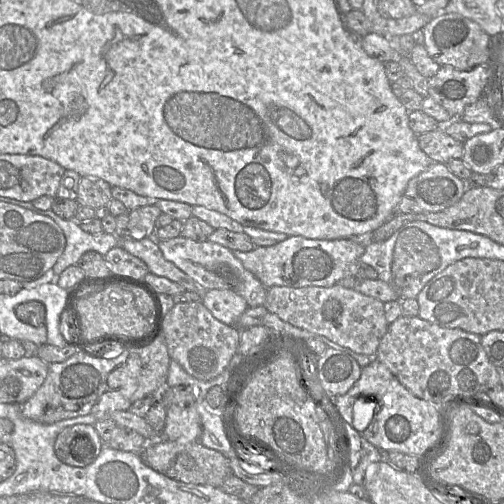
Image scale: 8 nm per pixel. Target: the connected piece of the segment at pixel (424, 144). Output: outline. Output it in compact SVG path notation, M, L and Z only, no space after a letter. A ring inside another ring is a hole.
M442 129L418 135L423 152L435 163L447 164L453 159L462 159L463 143L446 134Z

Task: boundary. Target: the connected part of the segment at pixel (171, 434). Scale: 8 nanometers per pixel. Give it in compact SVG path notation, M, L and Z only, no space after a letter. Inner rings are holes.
M171 405L166 409L166 422L161 437L176 442L198 441L202 433L202 422L194 406L180 408Z

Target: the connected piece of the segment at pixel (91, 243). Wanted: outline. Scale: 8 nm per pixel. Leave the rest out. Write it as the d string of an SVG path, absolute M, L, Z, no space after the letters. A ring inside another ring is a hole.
M29 208L29 210L50 217L62 229L66 246L53 266L56 276L60 275L67 267L76 265L80 257L88 251L96 251L105 256L107 252L118 245L118 236L101 232L99 234L90 234L83 231L78 222L74 219L62 219L50 210L41 210L39 208Z

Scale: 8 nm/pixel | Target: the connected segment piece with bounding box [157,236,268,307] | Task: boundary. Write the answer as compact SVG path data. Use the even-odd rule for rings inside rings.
M182 236L159 241L157 244L165 259L188 275L203 290L228 289L242 296L249 307L264 304L268 288L245 269L242 262L235 257L230 249L209 240L196 242Z

